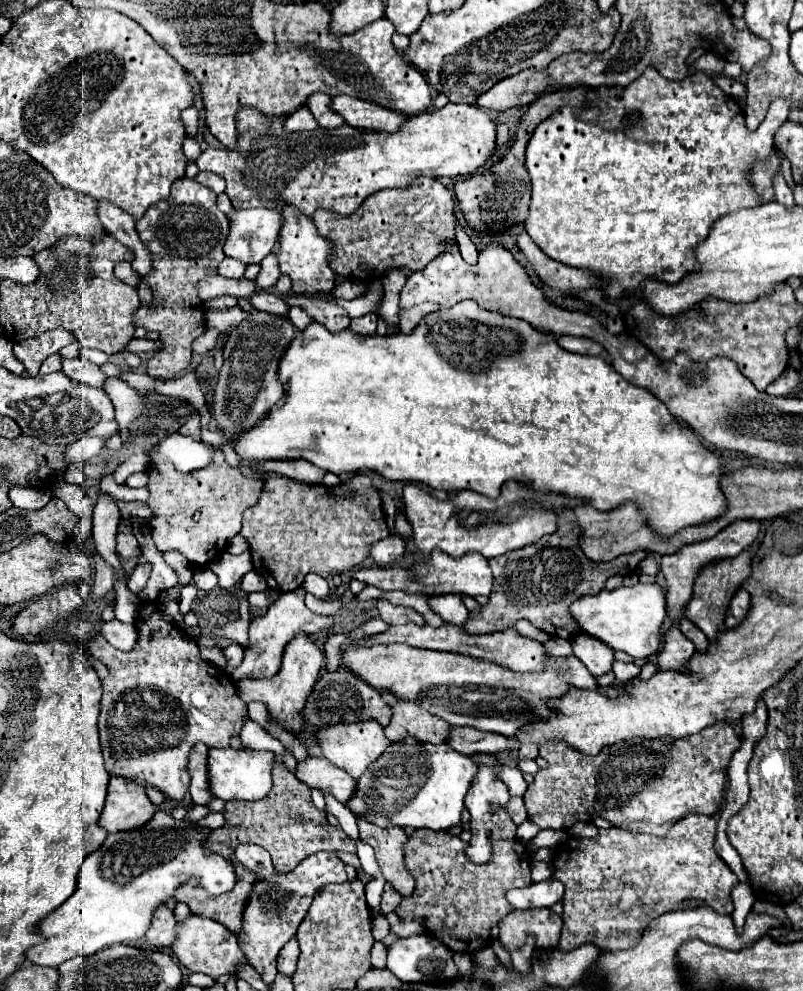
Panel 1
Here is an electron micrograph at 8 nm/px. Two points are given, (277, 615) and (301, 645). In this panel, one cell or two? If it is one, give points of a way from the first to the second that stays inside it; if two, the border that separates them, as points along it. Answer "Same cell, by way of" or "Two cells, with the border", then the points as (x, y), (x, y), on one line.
Two cells, with the border (235, 683), (244, 678), (262, 679), (274, 676), (280, 669), (285, 647), (300, 634), (307, 634), (312, 638)

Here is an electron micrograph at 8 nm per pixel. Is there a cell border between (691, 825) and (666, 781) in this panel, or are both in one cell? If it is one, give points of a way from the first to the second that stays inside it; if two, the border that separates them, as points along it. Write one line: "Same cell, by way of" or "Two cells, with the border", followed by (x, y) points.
Two cells, with the border (613, 827), (621, 828), (628, 832), (662, 837), (668, 833), (669, 827), (674, 826), (676, 822), (690, 814), (716, 816)

